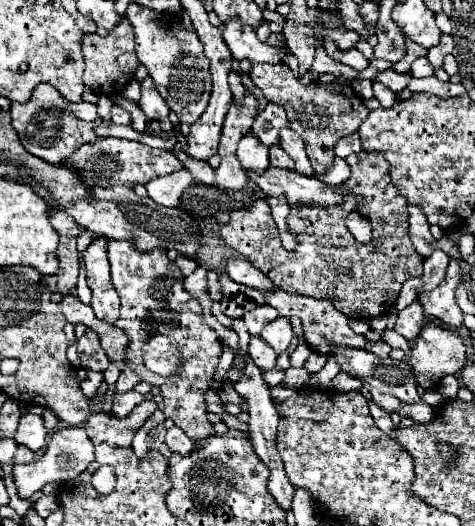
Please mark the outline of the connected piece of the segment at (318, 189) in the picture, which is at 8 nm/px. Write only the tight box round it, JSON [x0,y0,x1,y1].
[246,167,346,207]

